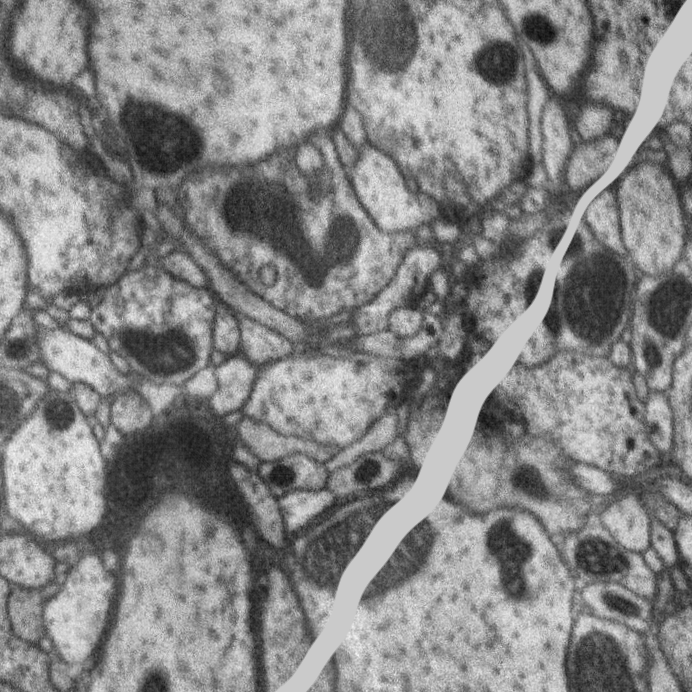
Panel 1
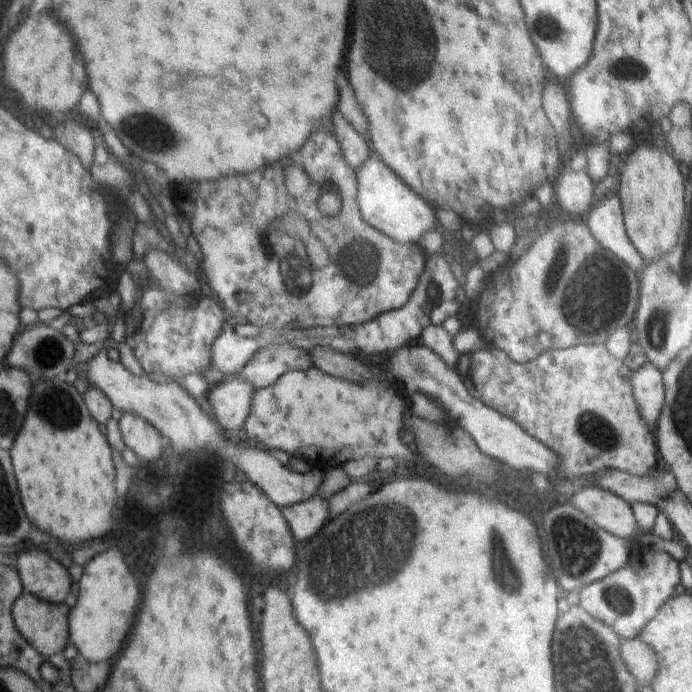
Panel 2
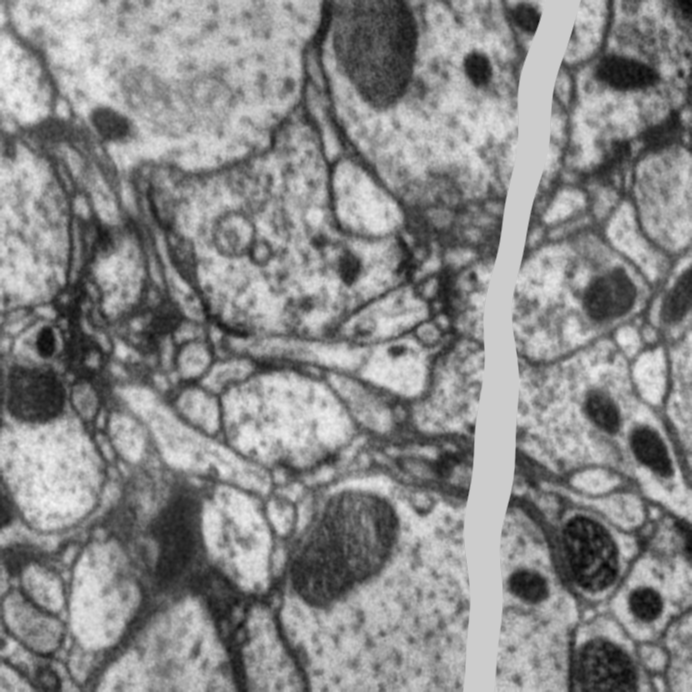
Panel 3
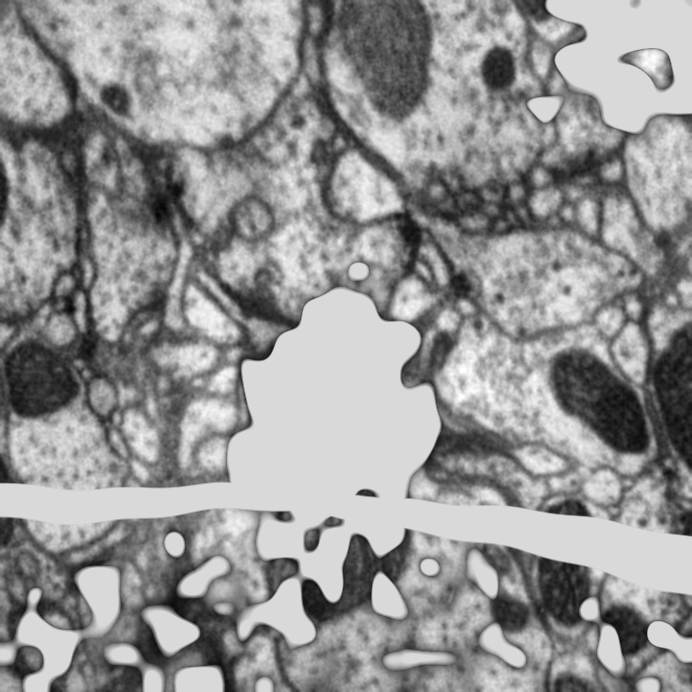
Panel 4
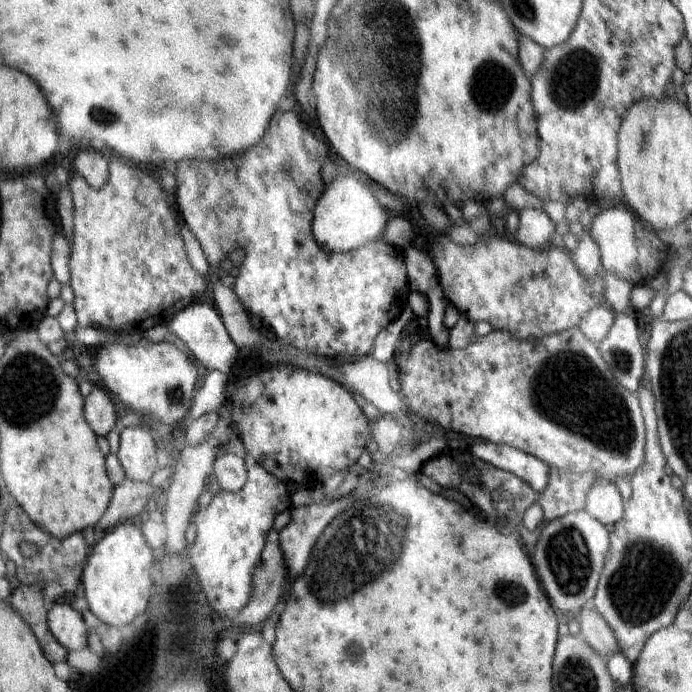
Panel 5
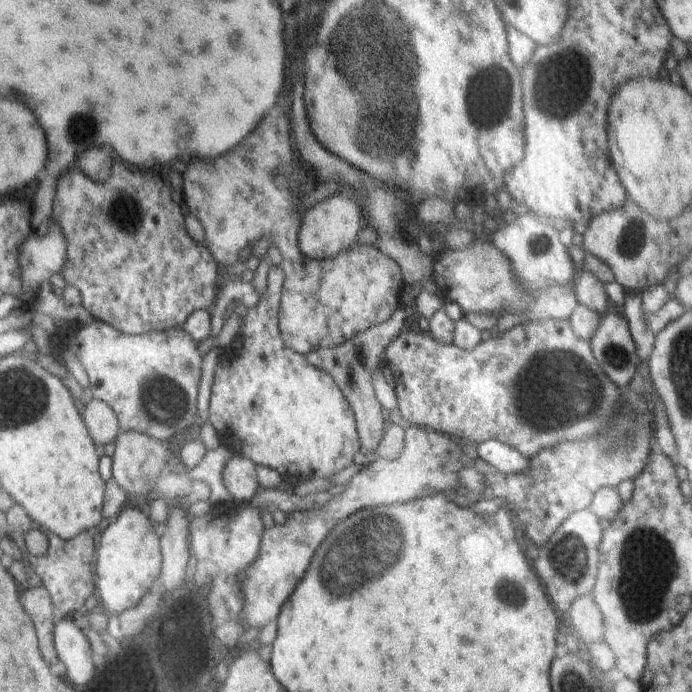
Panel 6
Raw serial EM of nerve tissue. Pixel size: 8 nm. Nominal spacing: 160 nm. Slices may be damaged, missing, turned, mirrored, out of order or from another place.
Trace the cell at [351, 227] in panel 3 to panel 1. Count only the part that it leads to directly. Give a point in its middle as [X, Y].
[376, 179]

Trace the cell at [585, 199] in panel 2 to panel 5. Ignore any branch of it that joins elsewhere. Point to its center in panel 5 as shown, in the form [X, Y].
[535, 230]

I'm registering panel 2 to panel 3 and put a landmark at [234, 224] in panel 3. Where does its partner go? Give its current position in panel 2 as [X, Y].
[248, 227]

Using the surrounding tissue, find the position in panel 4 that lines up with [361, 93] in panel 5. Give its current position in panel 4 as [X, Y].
[362, 83]

